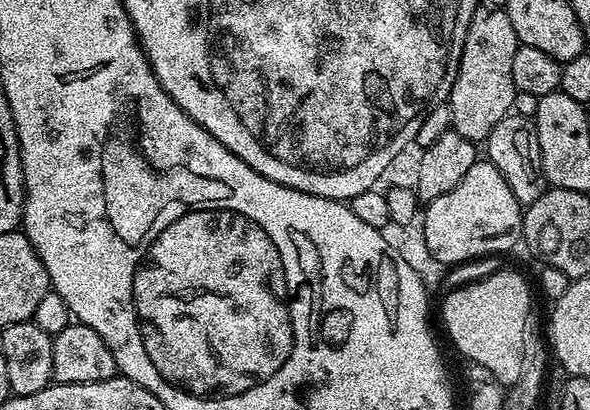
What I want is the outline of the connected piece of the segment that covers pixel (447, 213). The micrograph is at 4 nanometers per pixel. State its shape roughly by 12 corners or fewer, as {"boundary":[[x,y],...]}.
{"boundary":[[479,158],[425,205],[445,266],[520,244],[524,205]]}

